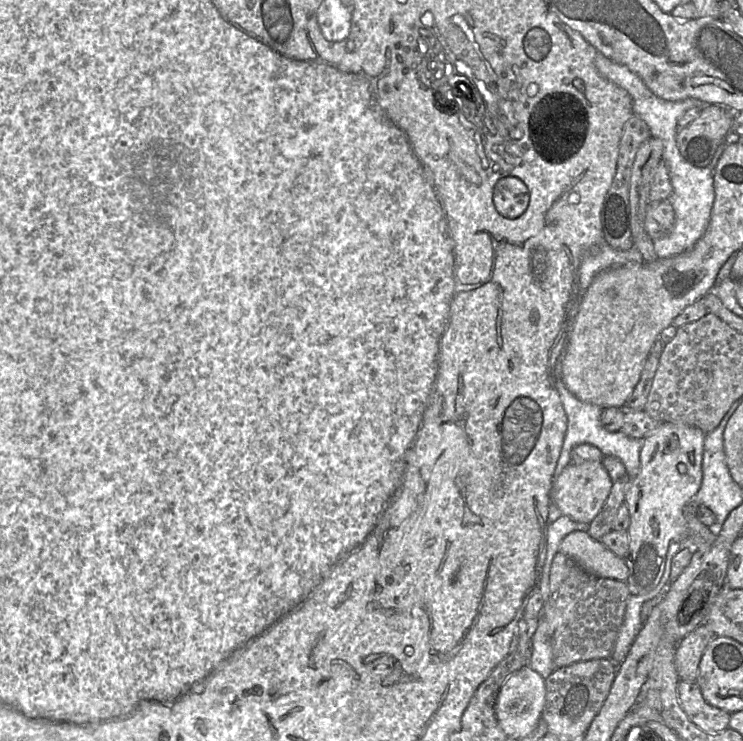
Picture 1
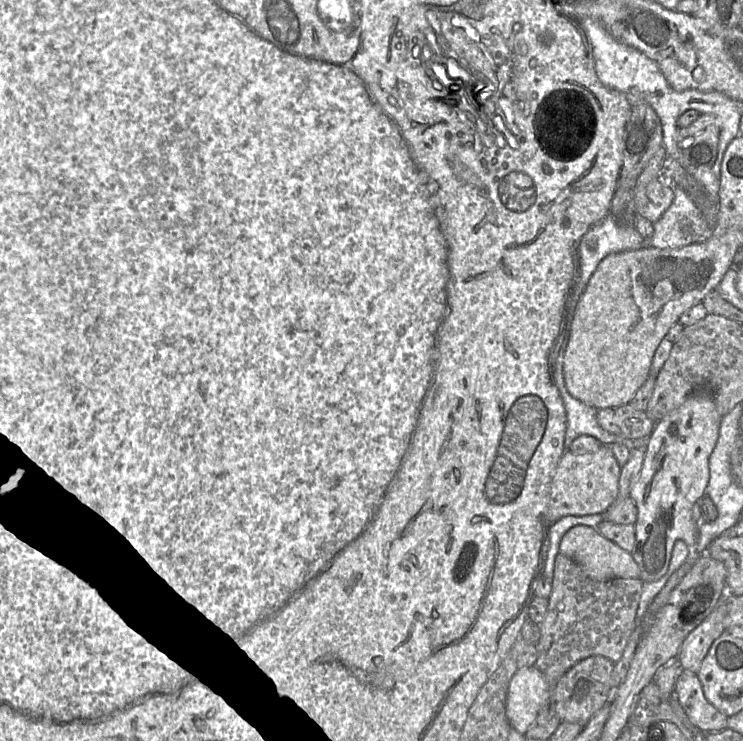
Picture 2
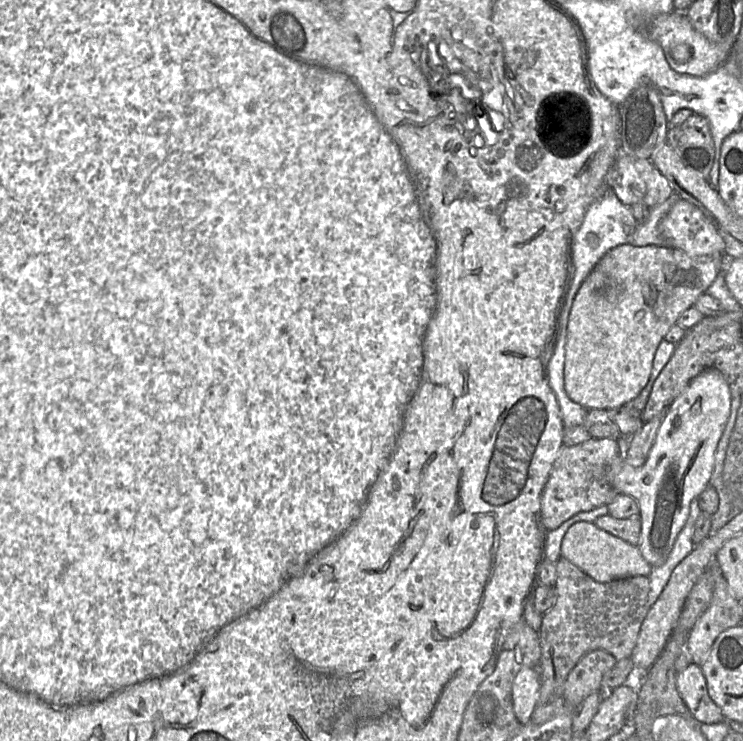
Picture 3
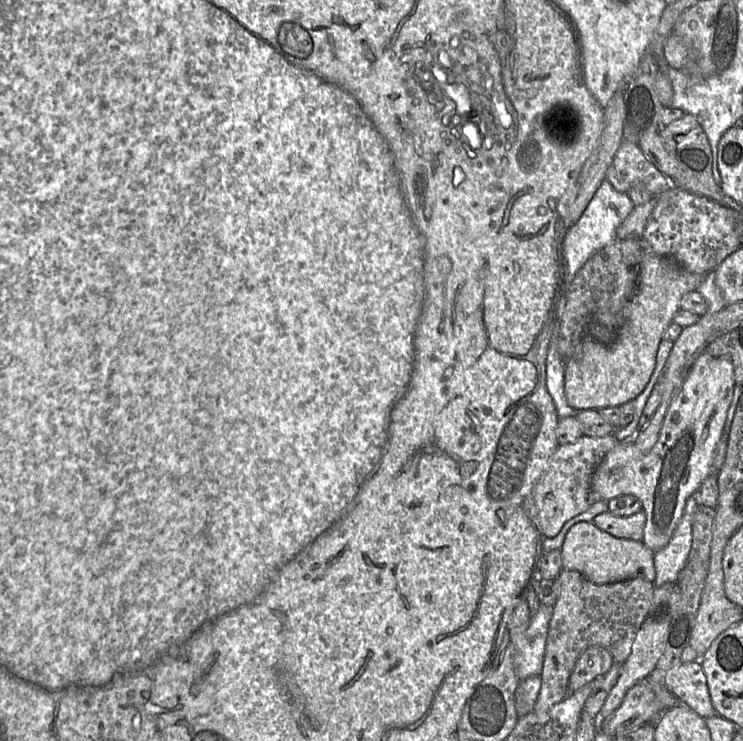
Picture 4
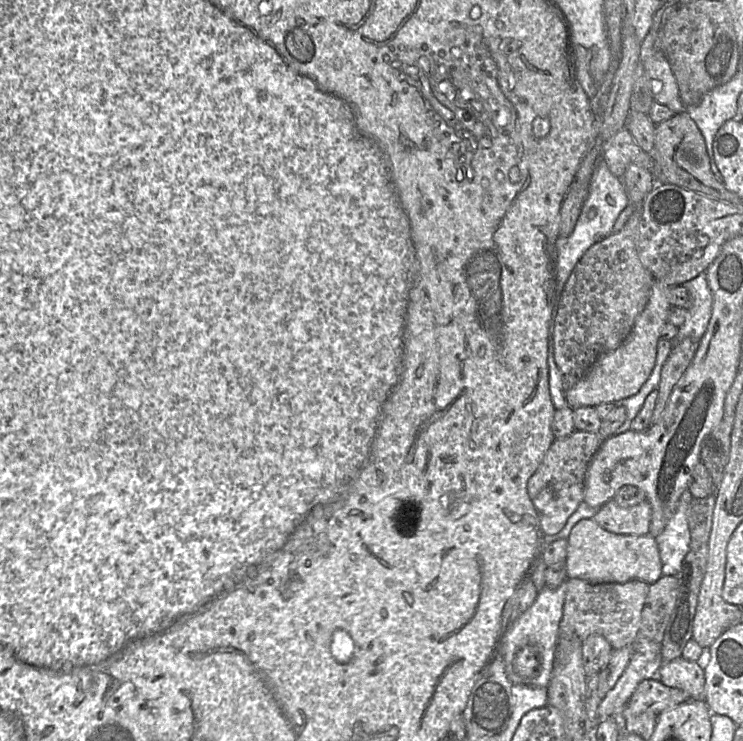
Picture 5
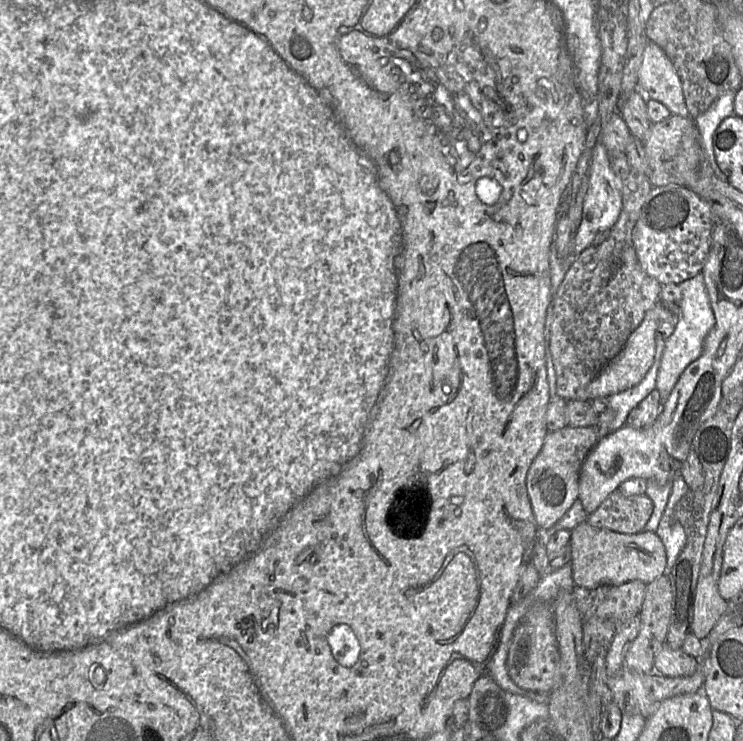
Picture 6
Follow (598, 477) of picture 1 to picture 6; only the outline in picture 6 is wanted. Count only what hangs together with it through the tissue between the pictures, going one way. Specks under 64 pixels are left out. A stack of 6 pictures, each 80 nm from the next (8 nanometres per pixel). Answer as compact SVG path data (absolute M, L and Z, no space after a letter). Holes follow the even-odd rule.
M566 426L547 433L543 446L526 476L528 497L540 529L551 528L579 499L579 477L582 464L599 440L593 427Z

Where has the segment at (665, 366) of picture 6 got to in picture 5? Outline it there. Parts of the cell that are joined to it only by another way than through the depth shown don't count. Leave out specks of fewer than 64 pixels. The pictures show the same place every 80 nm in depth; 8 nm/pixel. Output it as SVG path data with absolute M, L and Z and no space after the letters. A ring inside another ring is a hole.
M706 272L685 282L683 286L692 299L692 306L688 309L687 318L679 327L676 338L671 341L676 343L685 338L691 338L700 342L712 317L713 306L713 295L708 285Z

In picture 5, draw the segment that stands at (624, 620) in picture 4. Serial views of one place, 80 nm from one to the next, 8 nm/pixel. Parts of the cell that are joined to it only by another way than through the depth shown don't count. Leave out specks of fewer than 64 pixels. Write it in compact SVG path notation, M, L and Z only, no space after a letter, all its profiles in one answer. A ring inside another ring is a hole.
M579 578L566 579L566 594L563 606L563 615L559 623L558 639L554 661L556 664L565 664L572 651L574 642L569 639L578 638L583 641L592 634L600 634L610 643L613 649L631 646L638 634L642 610L646 602L650 585L641 580L631 580L625 583L591 584Z

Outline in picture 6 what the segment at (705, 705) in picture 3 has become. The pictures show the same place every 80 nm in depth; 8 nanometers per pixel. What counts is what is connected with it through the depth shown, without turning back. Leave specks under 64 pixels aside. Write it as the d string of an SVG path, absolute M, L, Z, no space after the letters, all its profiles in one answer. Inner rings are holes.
M664 642L654 658L656 673L665 677L685 677L694 674L698 660L682 650L672 650Z

